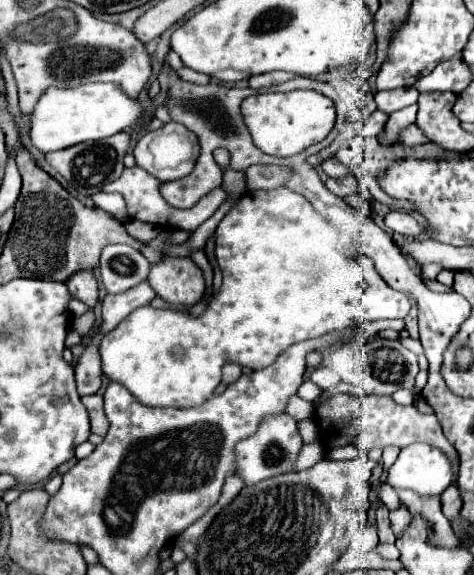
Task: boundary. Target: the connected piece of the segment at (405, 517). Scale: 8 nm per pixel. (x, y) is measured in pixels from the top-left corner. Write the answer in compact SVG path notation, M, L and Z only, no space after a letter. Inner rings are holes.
M404 506L396 512L390 512L390 524L392 524L392 530L396 536L400 536L410 526L410 522L412 522L412 516Z

